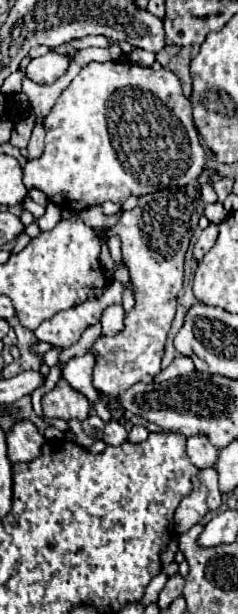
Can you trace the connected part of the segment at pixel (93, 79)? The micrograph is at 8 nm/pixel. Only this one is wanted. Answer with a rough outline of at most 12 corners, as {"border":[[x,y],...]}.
{"border":[[85,65],[23,185],[75,213],[185,187],[177,75]]}

